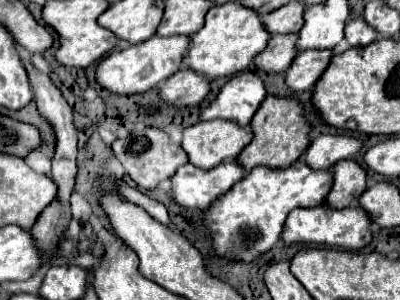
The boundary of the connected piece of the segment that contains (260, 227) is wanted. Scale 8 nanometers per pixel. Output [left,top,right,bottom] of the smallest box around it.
[206,159,332,261]

